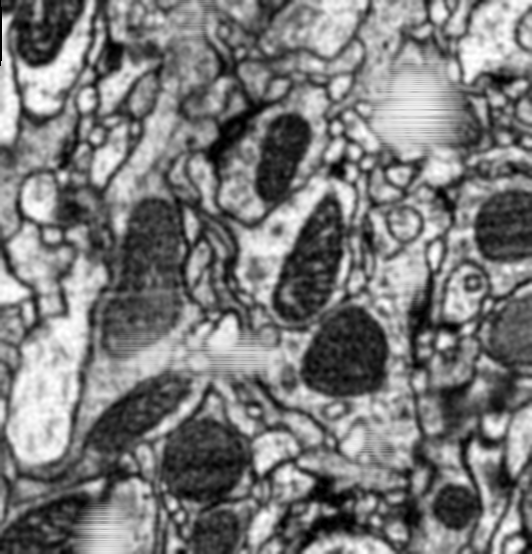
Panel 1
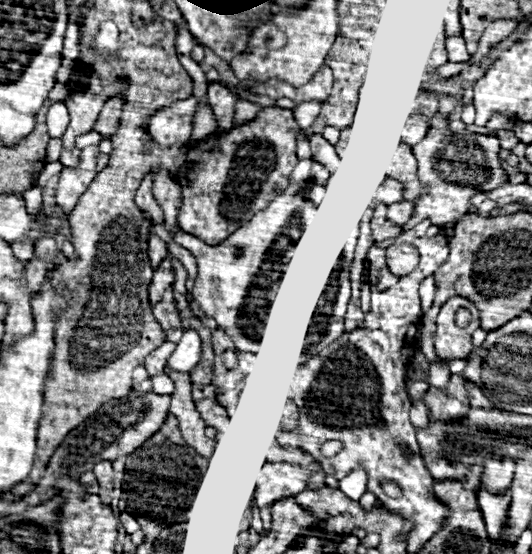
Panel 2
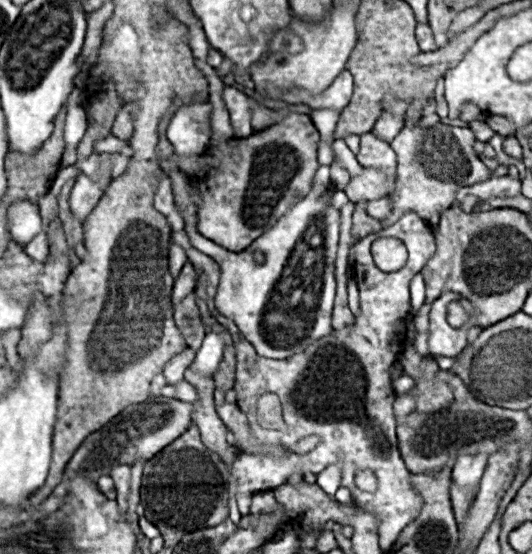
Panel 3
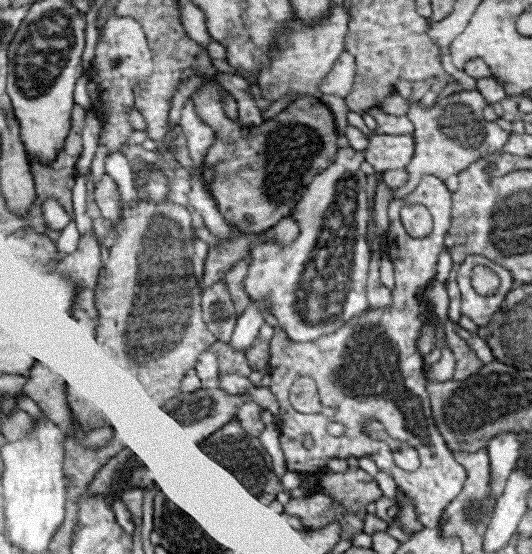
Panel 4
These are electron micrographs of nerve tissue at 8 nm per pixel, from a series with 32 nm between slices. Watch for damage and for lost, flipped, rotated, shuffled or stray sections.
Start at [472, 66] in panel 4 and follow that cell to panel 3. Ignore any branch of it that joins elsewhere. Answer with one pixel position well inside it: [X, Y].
[469, 112]

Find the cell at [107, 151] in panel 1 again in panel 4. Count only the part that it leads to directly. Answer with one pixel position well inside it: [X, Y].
[108, 196]

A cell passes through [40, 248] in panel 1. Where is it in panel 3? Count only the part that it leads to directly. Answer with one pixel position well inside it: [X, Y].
[39, 284]

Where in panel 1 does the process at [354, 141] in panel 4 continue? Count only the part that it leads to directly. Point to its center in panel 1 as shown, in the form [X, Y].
[354, 153]

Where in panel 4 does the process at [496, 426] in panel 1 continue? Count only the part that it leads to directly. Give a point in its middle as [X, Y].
[503, 449]

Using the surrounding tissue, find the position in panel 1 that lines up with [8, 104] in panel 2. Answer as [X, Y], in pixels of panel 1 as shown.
[38, 86]

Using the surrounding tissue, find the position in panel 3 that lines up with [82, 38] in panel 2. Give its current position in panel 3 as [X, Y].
[100, 44]

